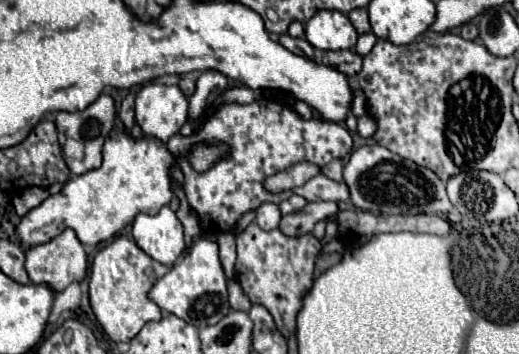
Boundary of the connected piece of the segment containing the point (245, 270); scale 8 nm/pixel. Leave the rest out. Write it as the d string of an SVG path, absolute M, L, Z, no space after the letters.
M256 222L236 234L236 276L252 304L262 304L274 316L276 326L288 338L296 330L296 316L302 308L302 298L314 282L314 260L322 244L312 234L298 238L284 236L280 230L264 232Z

